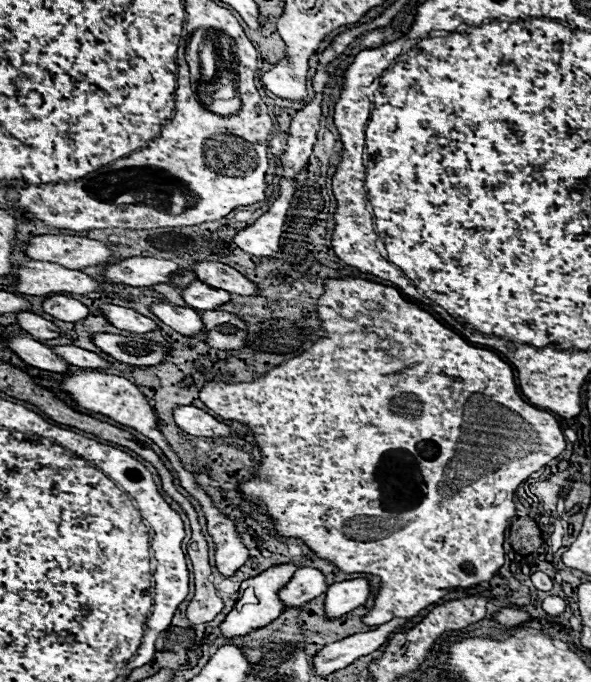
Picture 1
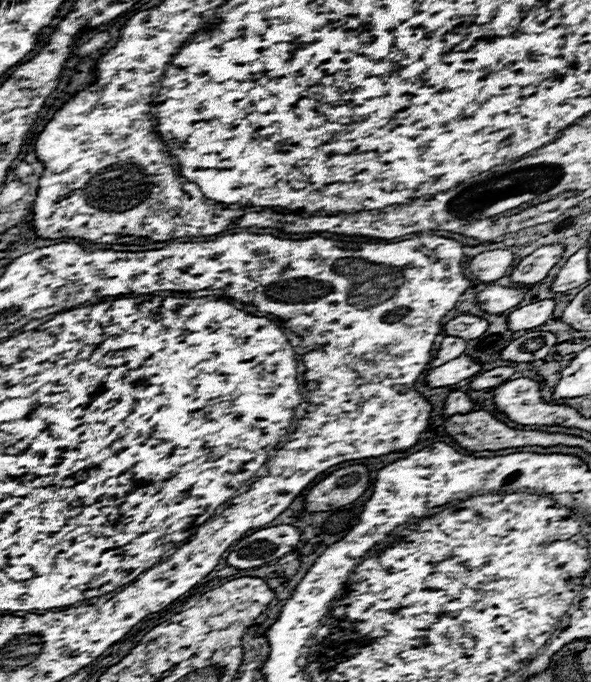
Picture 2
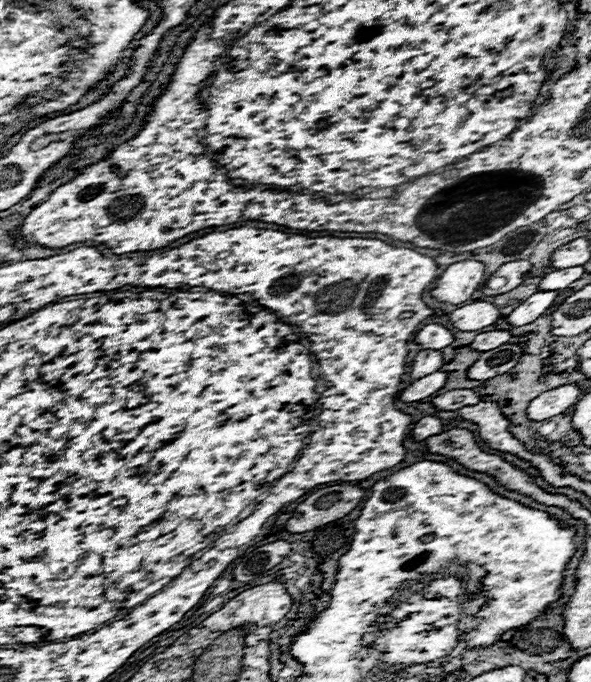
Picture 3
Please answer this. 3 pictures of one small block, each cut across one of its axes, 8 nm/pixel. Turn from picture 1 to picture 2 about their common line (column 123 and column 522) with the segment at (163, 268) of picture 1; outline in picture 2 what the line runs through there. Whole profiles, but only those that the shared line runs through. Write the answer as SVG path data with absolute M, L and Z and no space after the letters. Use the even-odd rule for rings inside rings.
M548 244L520 260L510 272L510 280L518 284L536 284L542 282L552 266L562 258L564 244Z

